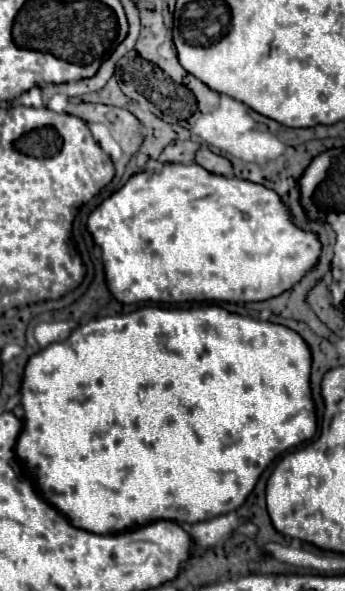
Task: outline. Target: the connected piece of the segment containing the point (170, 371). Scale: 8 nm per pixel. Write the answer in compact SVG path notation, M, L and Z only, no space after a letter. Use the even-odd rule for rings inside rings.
M216 305L180 309L146 306L130 313L90 320L88 324L74 328L64 342L54 342L28 360L22 380L22 408L26 422L18 438L16 454L34 474L42 496L64 512L76 528L96 534L118 534L142 528L154 520L176 520L186 524L210 520L240 508L254 490L260 474L278 454L300 446L316 434L310 370L312 352L298 332L282 324L238 316Z

